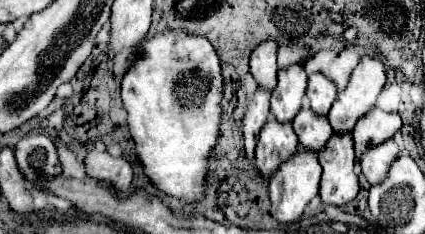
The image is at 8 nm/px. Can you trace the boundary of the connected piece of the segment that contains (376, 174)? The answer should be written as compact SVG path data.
M385 140L383 144L377 144L373 148L367 148L361 158L359 164L363 168L363 174L367 176L367 180L371 184L377 184L385 178L385 172L389 170L389 164L397 158L397 144L393 140Z

